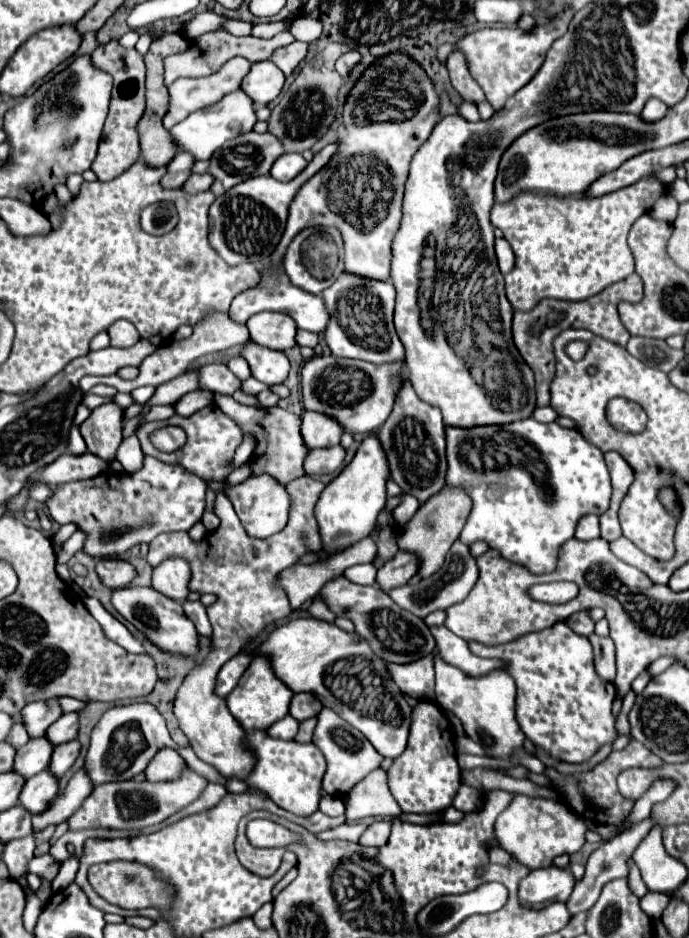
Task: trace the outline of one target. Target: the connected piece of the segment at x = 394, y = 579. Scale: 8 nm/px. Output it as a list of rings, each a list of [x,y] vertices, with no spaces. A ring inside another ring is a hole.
[[[397,552],[397,556],[389,562],[385,562],[377,570],[377,584],[383,592],[389,592],[397,586],[405,586],[415,574],[417,574],[417,556],[407,552]]]

